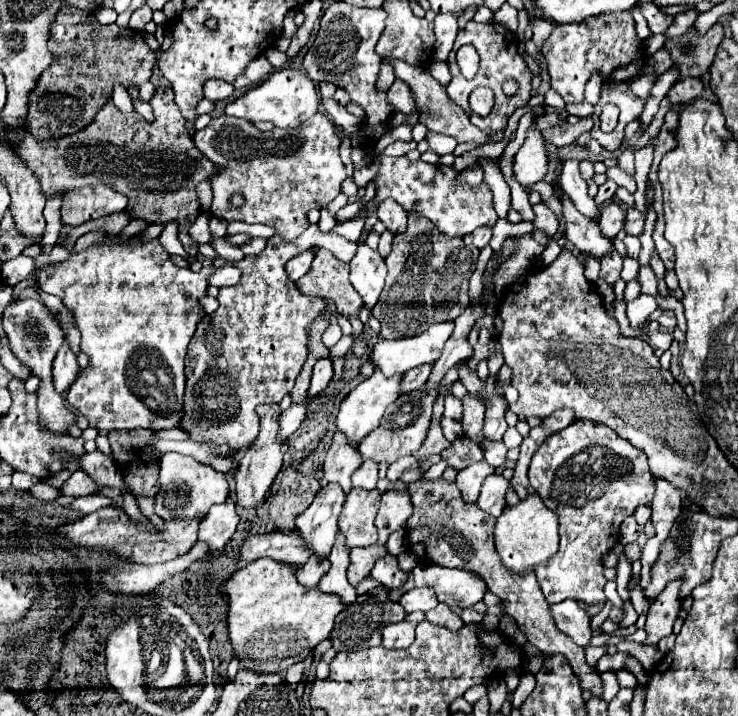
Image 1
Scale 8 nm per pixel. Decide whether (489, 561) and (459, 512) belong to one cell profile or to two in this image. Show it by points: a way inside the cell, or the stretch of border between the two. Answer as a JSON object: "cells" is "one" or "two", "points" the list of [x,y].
{"cells":"one","points":[[471,536]]}

